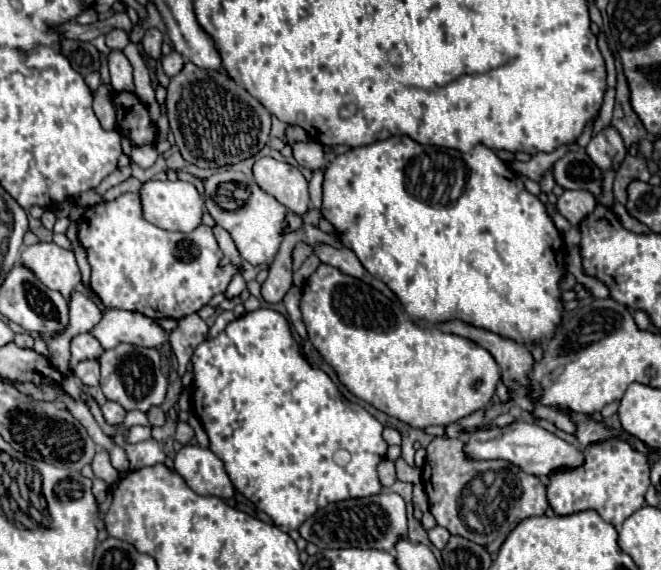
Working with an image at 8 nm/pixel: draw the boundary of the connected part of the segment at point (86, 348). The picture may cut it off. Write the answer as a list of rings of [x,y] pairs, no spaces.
[[[82,332],[82,334],[74,336],[70,342],[70,350],[72,350],[72,366],[76,366],[80,360],[96,358],[104,352],[100,342],[96,340],[96,336],[92,336],[90,332]]]

